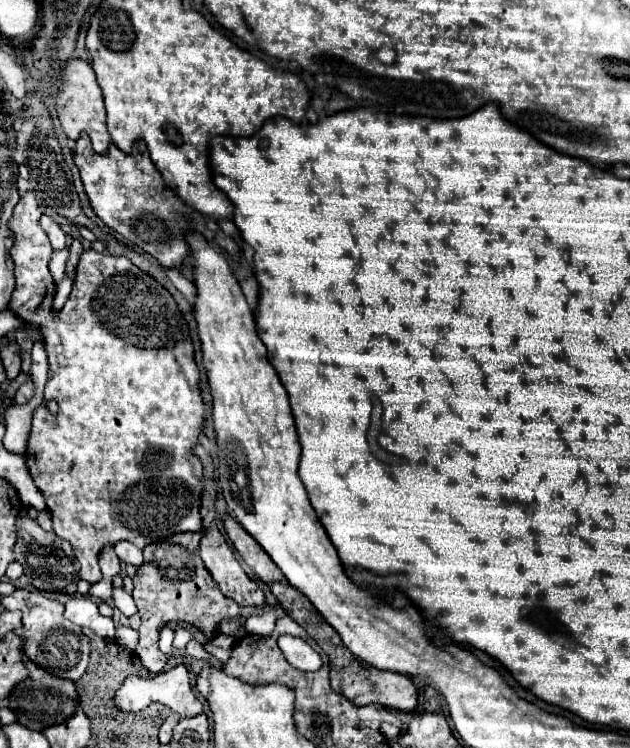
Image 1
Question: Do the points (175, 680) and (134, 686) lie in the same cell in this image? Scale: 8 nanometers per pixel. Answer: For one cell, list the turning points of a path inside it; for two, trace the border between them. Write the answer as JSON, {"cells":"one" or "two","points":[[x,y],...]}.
{"cells":"one","points":[[155,689]]}

